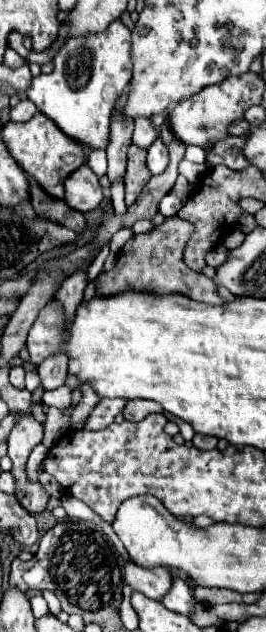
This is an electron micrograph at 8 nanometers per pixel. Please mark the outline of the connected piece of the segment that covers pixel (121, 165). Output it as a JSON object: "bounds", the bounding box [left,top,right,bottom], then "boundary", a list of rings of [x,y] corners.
{"bounds":[106,107,134,181],"boundary":[[[120,107],[114,111],[110,127],[112,127],[110,129],[112,141],[106,153],[108,153],[108,177],[110,181],[114,181],[126,171],[126,151],[132,143],[134,129],[128,129],[128,125],[124,125],[124,113],[120,113]]]}

